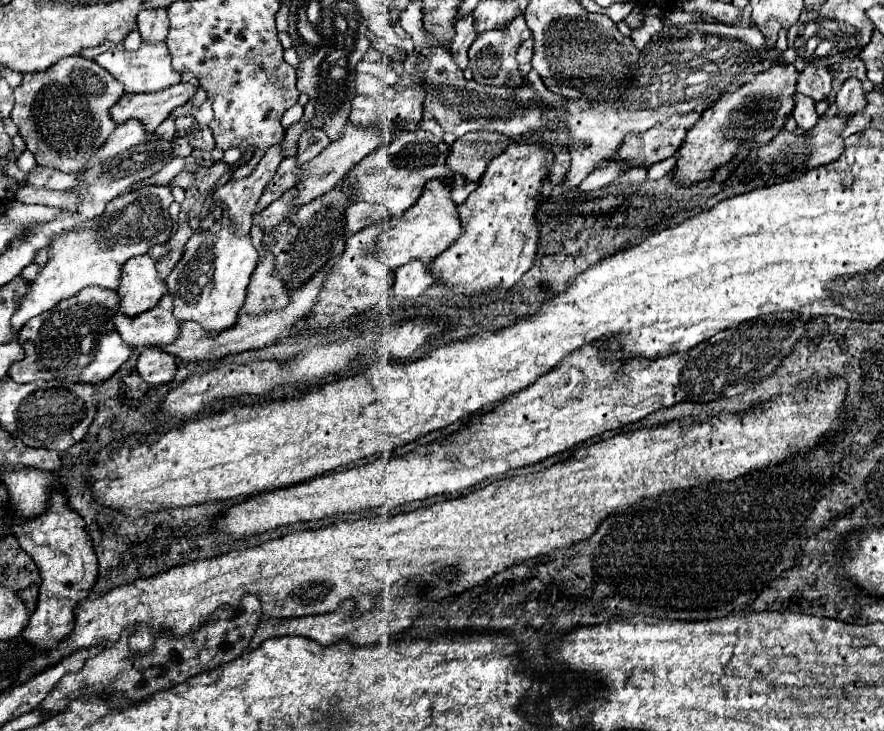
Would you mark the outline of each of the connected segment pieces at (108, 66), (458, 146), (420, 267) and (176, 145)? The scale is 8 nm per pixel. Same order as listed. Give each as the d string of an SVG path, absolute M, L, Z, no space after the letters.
M141 44L141 48L135 52L111 48L99 54L95 62L103 66L115 80L119 80L125 86L125 92L157 92L181 82L181 74L171 66L171 56L165 44Z
M469 132L453 144L451 156L447 158L447 166L453 172L463 174L471 182L477 182L483 176L487 164L495 156L499 156L511 142L513 140L497 132Z
M411 260L409 264L397 268L395 284L393 284L393 302L391 302L391 308L399 308L403 304L413 302L433 282L435 282L435 278L429 272L429 264L425 264L421 260Z
M176 138L172 143L172 157L180 156L180 157L188 157L191 155L193 148L189 144L186 138Z

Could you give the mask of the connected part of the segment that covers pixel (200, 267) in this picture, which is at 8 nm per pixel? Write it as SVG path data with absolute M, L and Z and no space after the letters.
M231 226L211 234L195 232L183 252L183 258L167 278L167 288L173 294L173 314L179 322L193 320L203 326L205 334L217 336L219 332L235 326L237 312L245 302L251 272L257 266L257 250L251 236L231 232Z

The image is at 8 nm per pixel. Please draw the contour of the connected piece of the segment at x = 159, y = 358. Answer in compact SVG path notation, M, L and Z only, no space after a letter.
M145 348L139 356L137 372L145 382L157 386L157 384L167 384L173 380L177 372L177 364L173 356L167 356L167 352L159 348Z

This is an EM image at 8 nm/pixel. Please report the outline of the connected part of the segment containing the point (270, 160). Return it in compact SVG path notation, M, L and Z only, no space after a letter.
M277 144L267 150L267 154L261 158L253 174L229 180L225 186L215 188L213 198L219 198L229 206L229 218L233 222L235 232L251 232L253 208L267 182L273 178L281 160L283 160L281 144Z

